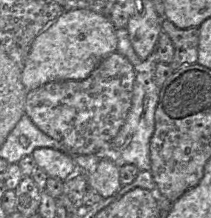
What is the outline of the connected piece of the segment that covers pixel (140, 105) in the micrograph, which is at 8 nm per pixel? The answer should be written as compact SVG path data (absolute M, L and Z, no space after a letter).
M116 28L115 34L117 37L116 51L129 60L135 71L132 104L125 123L115 138L105 144L95 154L72 156L77 165L78 172L82 172L84 175L93 173L101 159L109 159L117 167L132 164L139 171L150 171L151 169L150 141L155 131L155 111L161 91L161 88L154 82L155 69L159 63L157 62L157 52L154 50L145 60L141 60L131 45L126 28Z

